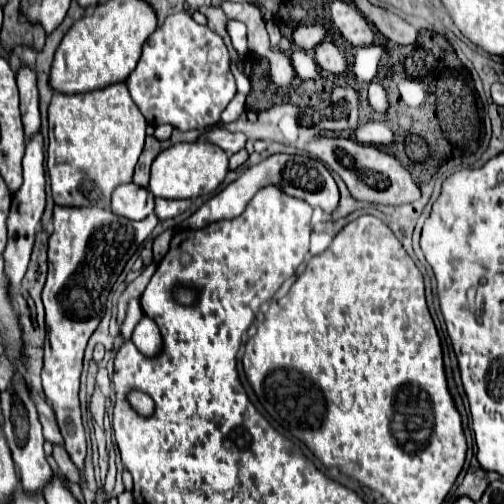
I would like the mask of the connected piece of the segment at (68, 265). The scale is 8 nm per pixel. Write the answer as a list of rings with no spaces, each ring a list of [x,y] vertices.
[[[54,208],[54,232],[48,238],[48,278],[42,290],[42,302],[46,310],[48,342],[44,348],[44,368],[42,386],[46,400],[50,402],[60,434],[64,438],[64,448],[70,460],[80,470],[84,484],[84,462],[87,455],[84,426],[80,420],[78,386],[82,372],[82,356],[88,338],[100,324],[104,316],[106,298],[112,284],[124,270],[130,256],[156,228],[158,216],[150,214],[146,220],[134,222],[120,218],[102,208]]]

